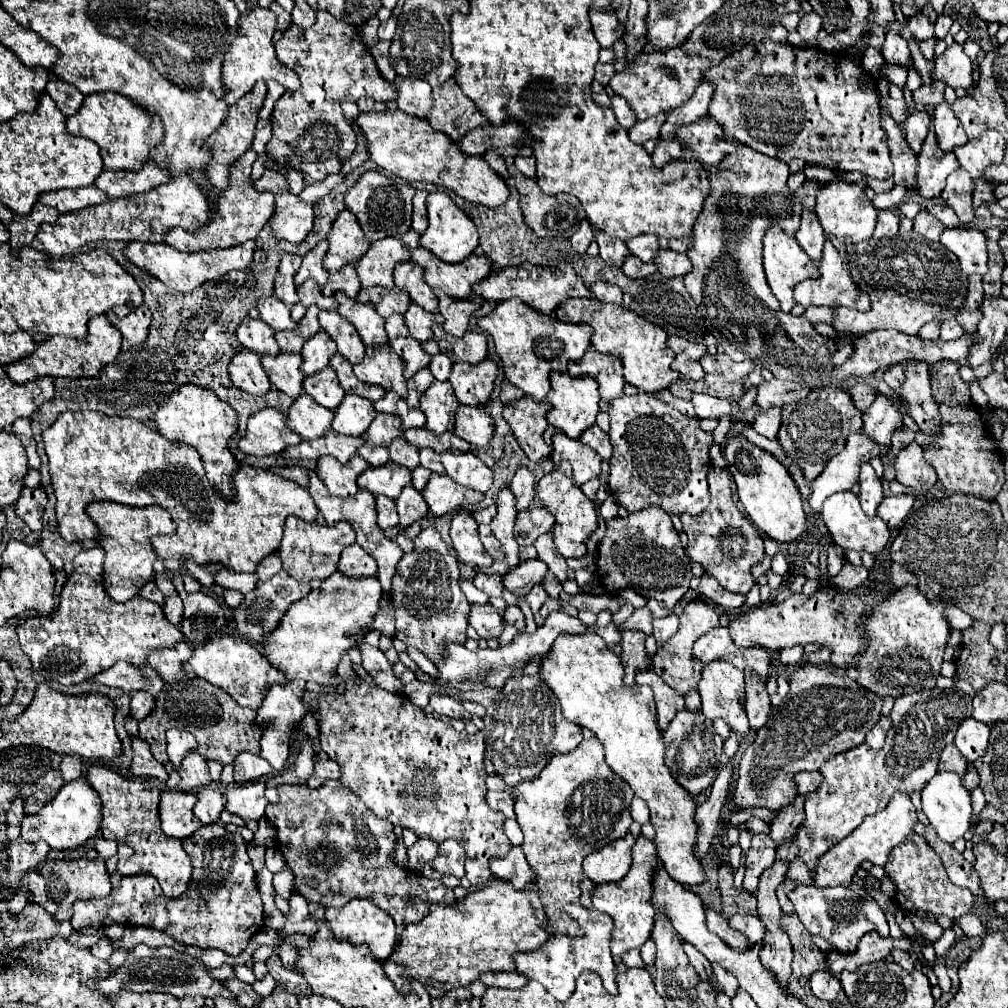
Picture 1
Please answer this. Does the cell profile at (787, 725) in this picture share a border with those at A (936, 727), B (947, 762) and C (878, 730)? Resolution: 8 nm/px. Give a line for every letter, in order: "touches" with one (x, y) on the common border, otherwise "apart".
A: touches (839, 753)
B: apart
C: touches (870, 728)

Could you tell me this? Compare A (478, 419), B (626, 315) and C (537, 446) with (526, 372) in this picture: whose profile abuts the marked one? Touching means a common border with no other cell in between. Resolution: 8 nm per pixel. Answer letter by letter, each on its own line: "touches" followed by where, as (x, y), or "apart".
A: apart
B: touches (576, 323)
C: touches (534, 399)

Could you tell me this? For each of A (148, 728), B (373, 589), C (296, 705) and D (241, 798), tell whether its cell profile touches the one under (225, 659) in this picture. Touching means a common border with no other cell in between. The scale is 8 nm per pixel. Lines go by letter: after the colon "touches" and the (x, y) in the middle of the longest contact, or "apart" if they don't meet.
A: touches (224, 691)
B: touches (272, 665)
C: touches (267, 690)
D: apart

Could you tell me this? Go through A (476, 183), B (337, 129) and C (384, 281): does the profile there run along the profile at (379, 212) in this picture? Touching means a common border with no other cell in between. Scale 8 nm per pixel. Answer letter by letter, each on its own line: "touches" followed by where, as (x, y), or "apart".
A: touches (397, 176)
B: apart
C: touches (390, 236)

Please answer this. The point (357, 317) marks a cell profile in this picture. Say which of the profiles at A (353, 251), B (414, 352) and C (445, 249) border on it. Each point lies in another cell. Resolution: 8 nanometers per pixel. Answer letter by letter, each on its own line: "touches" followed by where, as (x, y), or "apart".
A: apart
B: touches (386, 331)
C: apart

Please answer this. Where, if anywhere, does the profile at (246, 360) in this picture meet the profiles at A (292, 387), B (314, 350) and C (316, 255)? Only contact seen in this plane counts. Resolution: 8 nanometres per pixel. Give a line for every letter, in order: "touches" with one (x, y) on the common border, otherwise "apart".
A: touches (265, 372)
B: apart
C: apart

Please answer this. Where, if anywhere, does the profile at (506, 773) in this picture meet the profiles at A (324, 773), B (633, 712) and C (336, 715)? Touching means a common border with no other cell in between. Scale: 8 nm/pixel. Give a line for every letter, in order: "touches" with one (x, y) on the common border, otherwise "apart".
A: apart
B: touches (558, 701)
C: touches (485, 743)

